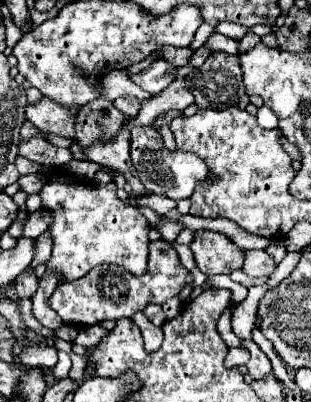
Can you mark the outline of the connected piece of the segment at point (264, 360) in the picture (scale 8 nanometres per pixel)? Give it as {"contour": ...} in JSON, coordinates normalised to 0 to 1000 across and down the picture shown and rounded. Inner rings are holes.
{"contour":[[[778,846],[772,861],[804,876],[804,900],[797,900],[791,910],[797,910],[797,930],[804,930],[810,940],[842,940],[842,935],[855,935],[855,930],[875,925],[862,886],[855,886],[810,846]]]}

